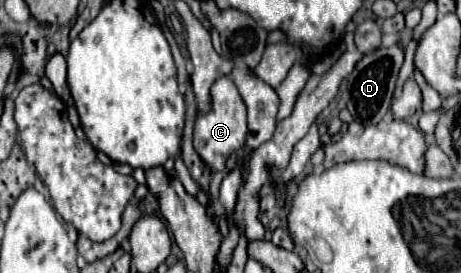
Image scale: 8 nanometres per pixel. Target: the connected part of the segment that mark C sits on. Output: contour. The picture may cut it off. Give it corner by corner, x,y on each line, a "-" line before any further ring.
223,76
211,88
211,112
197,116
195,132
193,132
193,148
213,172
221,172
221,170
225,170
227,158
233,152
243,150
245,138
247,138
245,104
243,104
235,84
227,76

